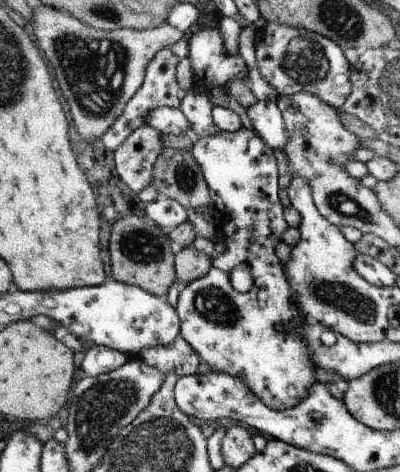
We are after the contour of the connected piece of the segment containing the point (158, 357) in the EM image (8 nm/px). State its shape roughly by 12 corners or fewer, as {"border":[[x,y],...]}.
{"border":[[181,335],[145,349],[138,360],[179,378],[196,374],[200,357]]}

